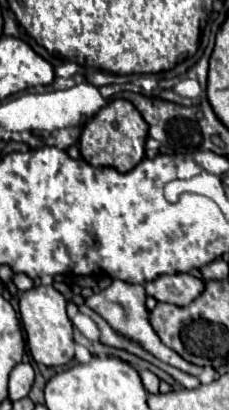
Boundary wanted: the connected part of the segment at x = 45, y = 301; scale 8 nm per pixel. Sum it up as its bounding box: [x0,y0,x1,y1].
[19,285,73,367]

